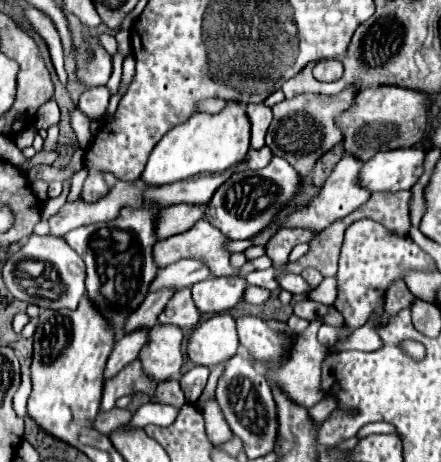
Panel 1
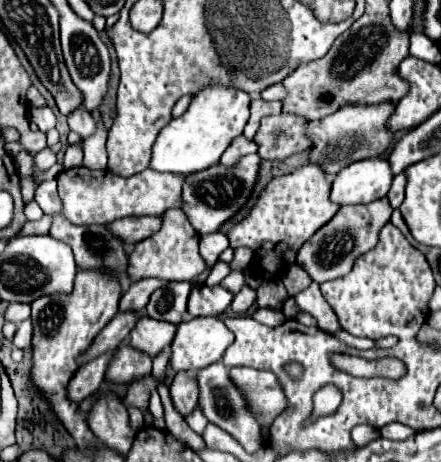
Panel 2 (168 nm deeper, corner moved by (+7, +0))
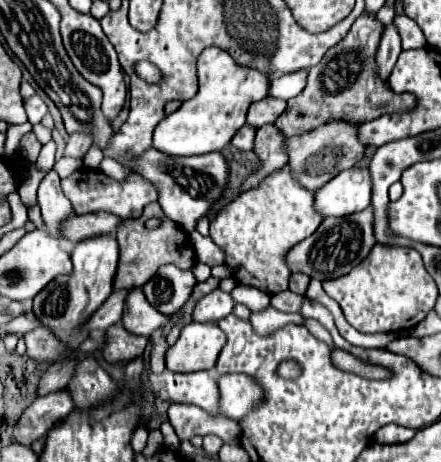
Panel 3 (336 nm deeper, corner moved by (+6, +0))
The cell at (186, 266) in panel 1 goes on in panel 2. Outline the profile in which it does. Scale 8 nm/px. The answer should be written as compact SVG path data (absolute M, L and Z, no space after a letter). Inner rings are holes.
M143 278L143 280L137 280L129 286L129 290L121 296L121 302L119 302L119 310L125 312L125 310L143 310L149 302L149 296L157 290L157 288L163 288L167 282L159 280L159 278Z

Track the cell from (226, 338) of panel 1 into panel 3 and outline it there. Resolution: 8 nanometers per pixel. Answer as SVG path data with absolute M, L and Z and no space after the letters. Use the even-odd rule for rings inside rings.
M190 322L182 328L180 338L166 352L166 368L172 372L210 370L226 344L224 332L216 324Z

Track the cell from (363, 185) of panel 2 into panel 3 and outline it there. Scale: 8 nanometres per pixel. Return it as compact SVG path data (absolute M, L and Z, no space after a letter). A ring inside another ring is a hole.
M366 168L340 172L314 194L314 208L320 216L348 216L370 206L372 182Z

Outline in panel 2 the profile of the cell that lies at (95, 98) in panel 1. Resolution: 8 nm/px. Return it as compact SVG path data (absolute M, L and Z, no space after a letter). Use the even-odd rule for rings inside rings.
M81 106L81 108L75 108L69 114L69 128L73 132L81 134L81 138L87 138L87 136L91 136L95 132L95 120L93 120L91 112Z

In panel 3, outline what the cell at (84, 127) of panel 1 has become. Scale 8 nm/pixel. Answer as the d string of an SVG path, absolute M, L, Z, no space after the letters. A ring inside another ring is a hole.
M60 158L54 164L54 170L60 174L60 178L68 178L70 174L74 174L78 168L82 168L82 160L74 160L74 158Z

